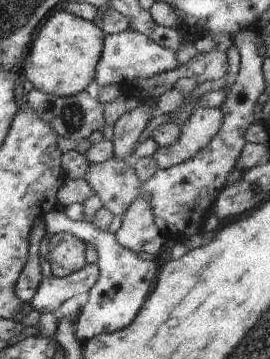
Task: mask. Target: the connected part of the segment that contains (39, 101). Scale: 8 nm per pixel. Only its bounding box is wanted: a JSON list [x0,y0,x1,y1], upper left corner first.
[27,88,104,141]

